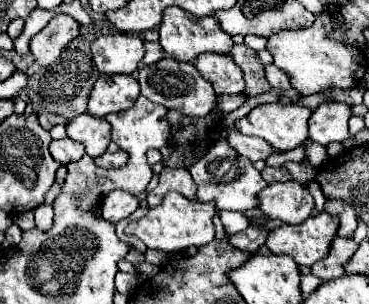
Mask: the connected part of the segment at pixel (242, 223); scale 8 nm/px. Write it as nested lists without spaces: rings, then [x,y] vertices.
[[[220,211],[220,221],[224,225],[226,235],[240,233],[248,227],[248,219],[242,213],[236,213],[236,211]]]

